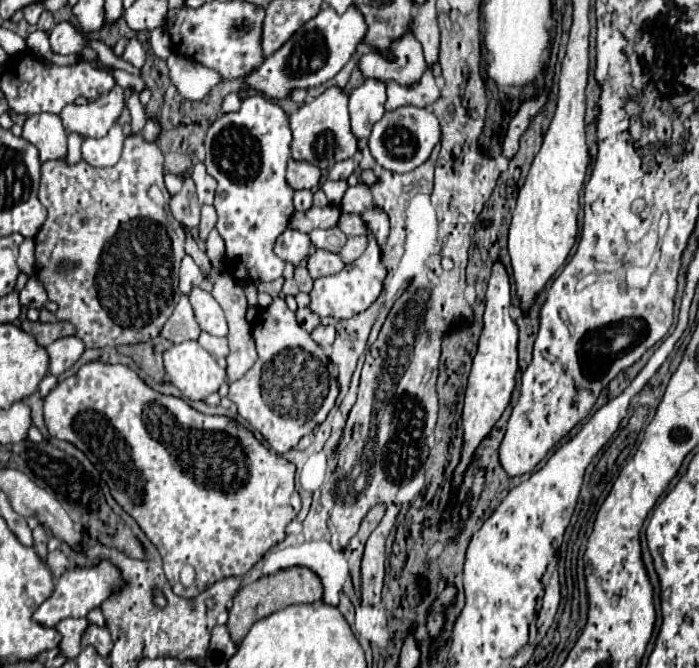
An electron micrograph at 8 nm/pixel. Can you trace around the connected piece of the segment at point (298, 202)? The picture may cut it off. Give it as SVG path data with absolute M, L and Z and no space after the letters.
M296 190L294 192L294 208L308 210L312 206L312 190Z

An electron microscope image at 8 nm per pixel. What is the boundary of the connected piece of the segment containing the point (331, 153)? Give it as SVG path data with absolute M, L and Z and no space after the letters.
M332 86L312 102L302 104L290 116L290 128L292 128L292 158L308 160L318 168L332 168L334 162L352 158L358 150L358 140L350 128L348 94L338 86Z

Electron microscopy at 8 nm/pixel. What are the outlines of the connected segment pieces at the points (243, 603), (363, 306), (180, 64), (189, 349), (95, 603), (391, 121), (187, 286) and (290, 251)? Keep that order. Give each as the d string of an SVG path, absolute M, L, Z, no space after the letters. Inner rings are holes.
M294 566L294 568L286 568L286 570L280 570L272 576L262 576L258 578L256 582L252 584L246 584L236 596L234 596L234 604L230 608L230 616L228 616L228 622L226 622L226 628L232 636L232 640L236 644L242 642L242 638L248 634L248 630L252 628L254 622L270 616L272 612L280 610L280 608L286 608L286 606L292 606L292 604L314 604L314 602L320 602L322 600L322 594L324 594L324 588L322 588L322 582L318 580L318 574L310 572L310 568L302 568L302 566Z
M368 234L368 248L366 252L352 264L346 264L342 272L334 276L322 276L314 282L310 292L310 310L318 316L326 318L332 316L336 320L352 318L364 310L368 310L382 292L382 284L386 278L386 268L380 262L380 246L372 234Z
M172 54L168 58L168 70L174 86L188 100L202 100L216 84L222 82L222 76L218 76L218 72L178 54Z
M198 342L174 344L164 352L168 380L190 400L206 400L226 382L226 370Z
M100 560L94 566L76 566L60 576L54 594L34 612L32 618L42 626L56 626L64 618L82 618L90 610L100 608L102 600L106 600L106 596L110 596L110 592L114 592L118 584L122 584L122 572L118 572L118 568L110 564L110 560Z
M402 106L394 112L386 112L382 116L382 120L378 120L372 128L372 134L368 138L368 144L370 144L370 152L372 156L376 158L376 162L386 168L386 170L392 170L392 172L398 172L398 174L404 174L404 172L410 172L414 168L418 168L420 164L424 164L432 152L432 148L440 142L440 124L438 124L438 118L424 110L424 108L416 108L416 106ZM388 130L400 130L400 132L408 132L408 140L404 140L400 146L404 148L398 148L396 152L396 146L388 146L390 142L390 136L388 136Z
M184 256L182 268L180 268L180 292L184 296L188 296L190 290L200 286L202 280L204 280L204 276L202 276L200 268L194 264L194 260L190 256Z
M286 228L286 232L282 232L276 240L274 252L280 260L284 262L292 262L294 266L300 264L308 252L310 252L310 236L292 228Z

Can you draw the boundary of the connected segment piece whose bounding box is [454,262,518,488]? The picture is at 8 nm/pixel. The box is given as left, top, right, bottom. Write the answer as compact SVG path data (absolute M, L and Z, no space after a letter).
M496 262L492 268L492 278L488 282L488 290L486 290L484 328L482 328L478 352L472 362L466 396L464 396L464 412L462 412L464 448L462 448L462 460L454 472L454 488L462 482L462 474L472 460L474 448L480 444L480 440L484 436L488 436L492 426L498 422L498 418L502 416L504 408L508 406L512 390L514 390L514 376L518 370L518 352L516 352L518 326L510 318L508 310L510 310L510 282L508 282L508 274L506 274L504 266L500 262Z

